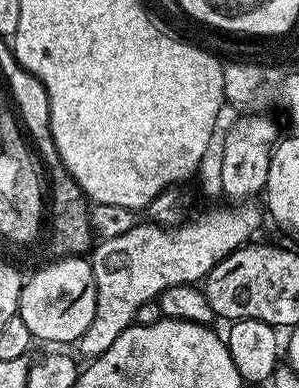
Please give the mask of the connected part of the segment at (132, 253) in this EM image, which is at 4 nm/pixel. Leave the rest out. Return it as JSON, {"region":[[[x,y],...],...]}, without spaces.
{"region":[[[236,204],[231,210],[224,206],[221,210],[208,210],[205,214],[197,213],[184,225],[167,227],[157,224],[143,226],[137,224],[130,228],[128,232],[115,236],[113,239],[100,240],[95,243],[90,254],[92,263],[92,275],[96,285],[96,311],[94,320],[90,320],[90,328],[82,332],[78,343],[78,349],[85,354],[85,359],[97,358],[99,354],[104,354],[114,340],[126,327],[133,325],[138,308],[148,301],[157,301],[165,290],[174,288],[175,285],[196,284],[207,278],[208,274],[219,264],[227,254],[233,254],[241,246],[249,241],[248,238],[260,226],[260,214],[252,207],[252,204]]]}

